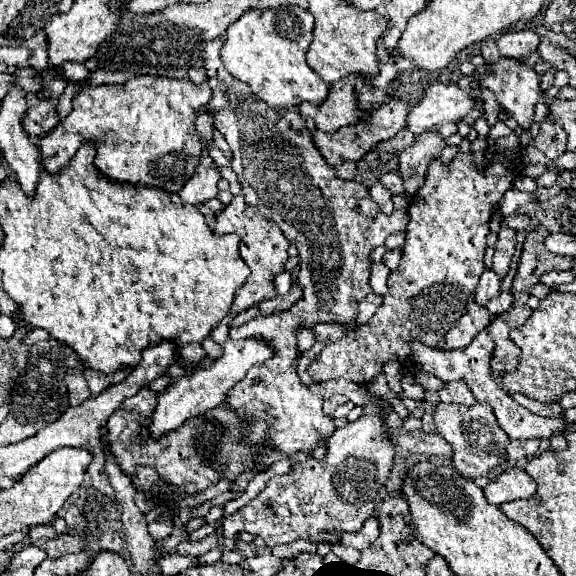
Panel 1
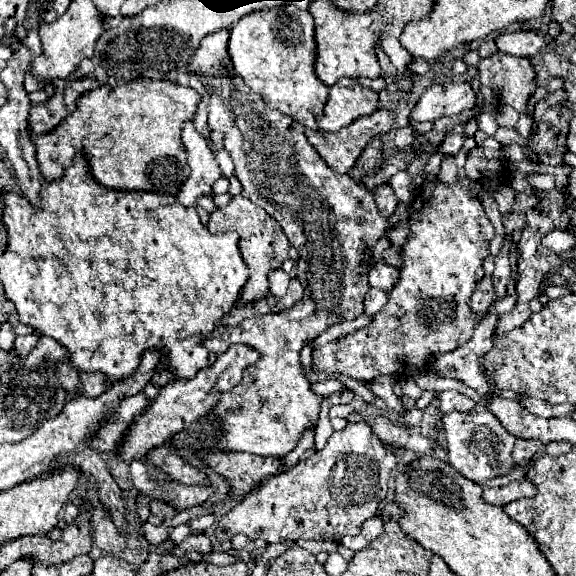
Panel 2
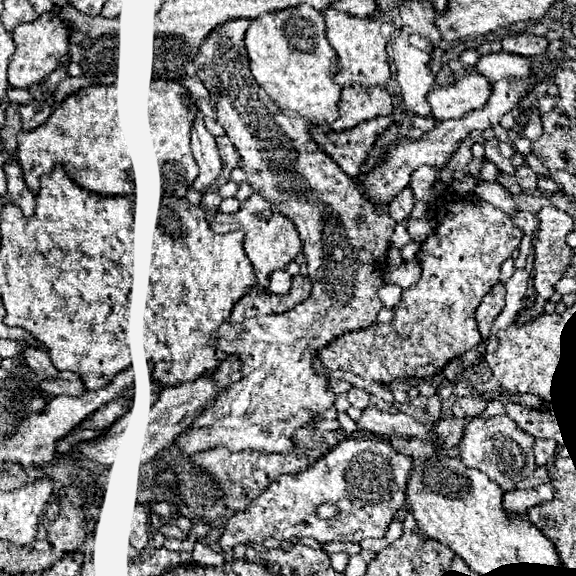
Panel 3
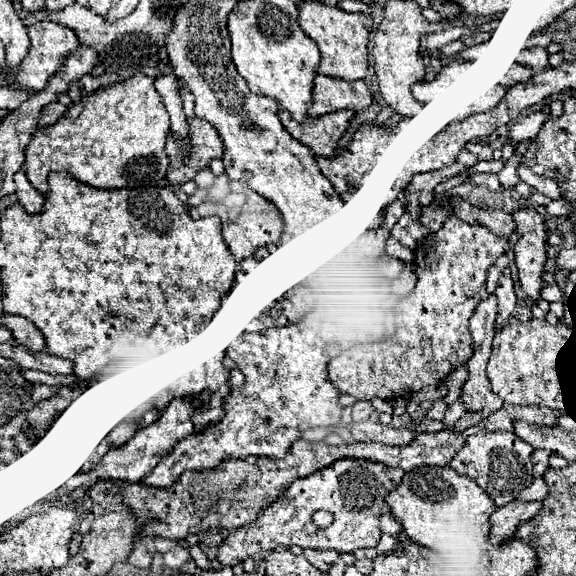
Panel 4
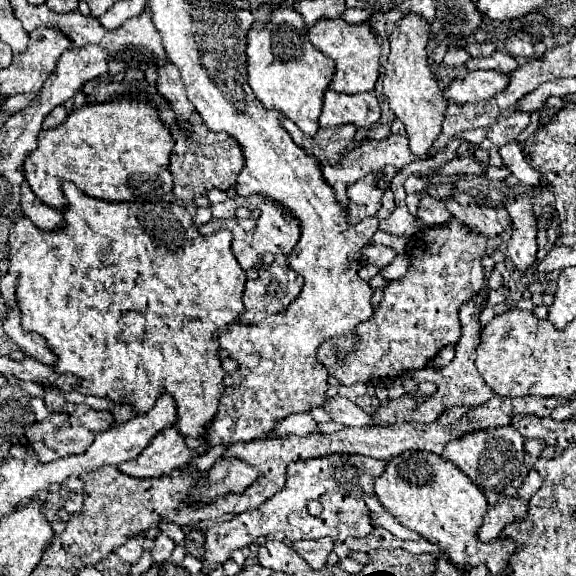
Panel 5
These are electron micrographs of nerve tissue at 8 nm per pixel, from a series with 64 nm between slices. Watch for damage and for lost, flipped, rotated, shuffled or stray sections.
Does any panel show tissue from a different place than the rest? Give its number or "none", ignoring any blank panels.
none

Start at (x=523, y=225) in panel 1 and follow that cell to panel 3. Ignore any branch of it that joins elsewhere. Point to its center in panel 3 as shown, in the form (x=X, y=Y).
(x=526, y=221)

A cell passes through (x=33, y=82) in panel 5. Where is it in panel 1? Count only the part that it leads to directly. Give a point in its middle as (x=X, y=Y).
(x=75, y=36)

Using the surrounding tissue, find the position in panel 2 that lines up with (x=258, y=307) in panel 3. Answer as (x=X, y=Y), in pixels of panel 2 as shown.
(x=255, y=307)

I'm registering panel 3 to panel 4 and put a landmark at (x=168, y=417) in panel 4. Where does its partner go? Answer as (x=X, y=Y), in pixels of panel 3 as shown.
(x=162, y=406)

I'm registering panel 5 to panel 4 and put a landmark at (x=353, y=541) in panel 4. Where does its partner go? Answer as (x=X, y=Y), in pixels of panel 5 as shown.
(x=344, y=531)

